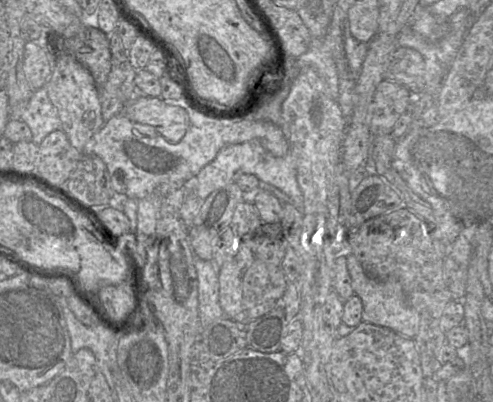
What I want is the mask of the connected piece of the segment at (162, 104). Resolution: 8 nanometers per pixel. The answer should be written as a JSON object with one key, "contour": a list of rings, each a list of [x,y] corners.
{"contour":[[[134,97],[126,104],[124,114],[133,122],[154,128],[171,143],[179,142],[191,126],[184,108],[169,105],[160,97]]]}

